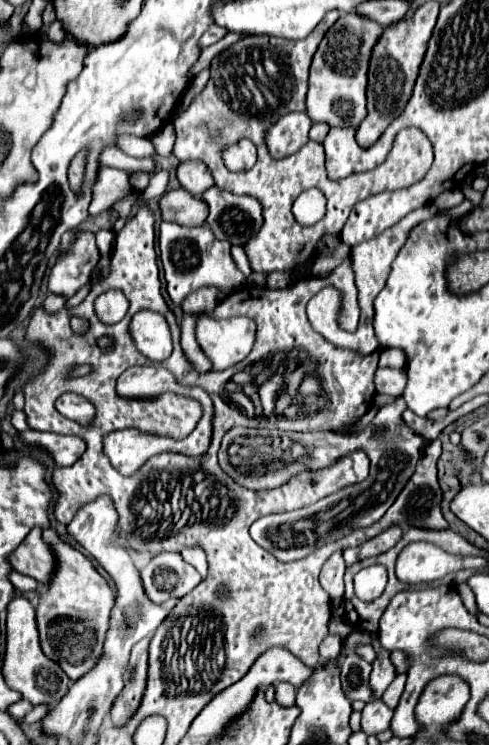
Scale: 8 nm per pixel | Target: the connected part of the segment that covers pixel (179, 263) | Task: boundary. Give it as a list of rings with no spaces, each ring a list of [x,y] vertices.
[[[161,223],[161,233],[159,233],[159,247],[161,247],[161,263],[165,269],[165,279],[167,279],[167,291],[169,297],[175,305],[179,305],[189,293],[201,289],[201,287],[217,287],[223,293],[233,293],[237,291],[243,283],[245,277],[233,263],[229,255],[229,241],[217,239],[209,227],[183,227],[179,223]]]

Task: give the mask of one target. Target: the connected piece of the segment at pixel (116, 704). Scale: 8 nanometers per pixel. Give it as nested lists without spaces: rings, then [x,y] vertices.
[[[149,637],[141,639],[133,649],[131,649],[131,659],[129,659],[129,667],[131,667],[131,675],[125,681],[125,687],[121,691],[121,695],[117,695],[117,699],[113,701],[111,707],[111,719],[113,723],[125,723],[133,711],[137,709],[141,697],[143,697],[143,689],[146,687],[145,681],[145,653],[149,647]]]

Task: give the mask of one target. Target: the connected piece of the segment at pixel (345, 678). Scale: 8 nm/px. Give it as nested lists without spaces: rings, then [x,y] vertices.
[[[347,655],[341,661],[341,687],[349,701],[365,701],[373,699],[373,691],[369,687],[371,665],[357,655]]]

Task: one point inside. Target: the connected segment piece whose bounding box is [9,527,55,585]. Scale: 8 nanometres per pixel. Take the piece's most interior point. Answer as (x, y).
(33, 557)

